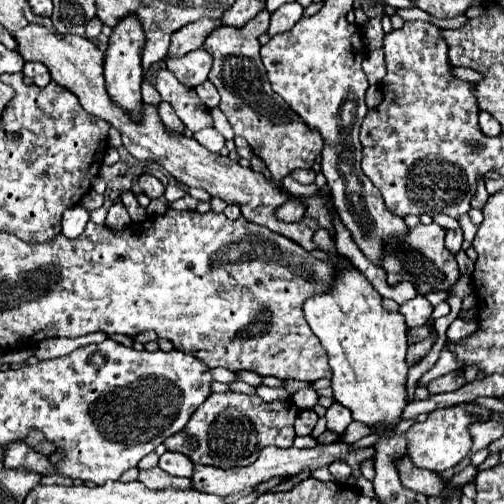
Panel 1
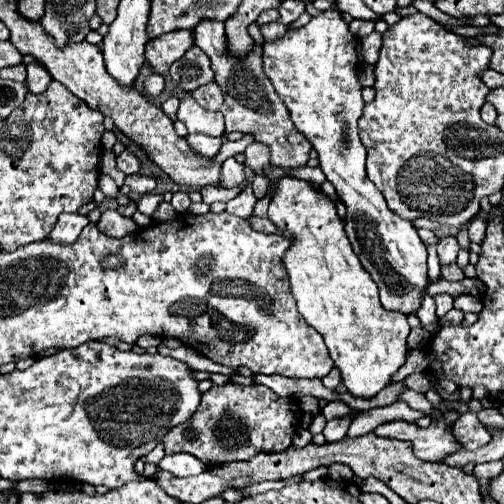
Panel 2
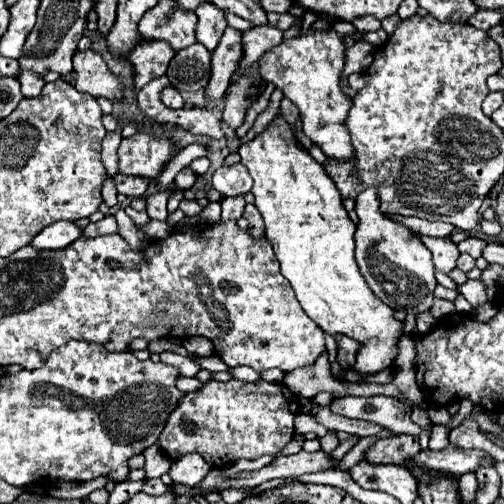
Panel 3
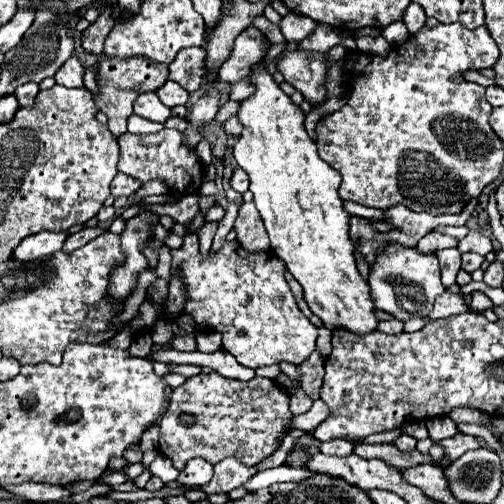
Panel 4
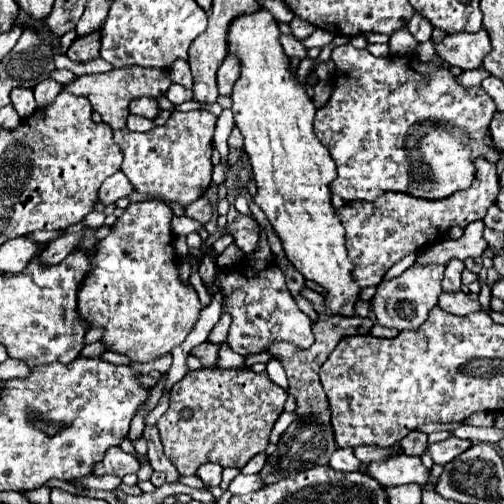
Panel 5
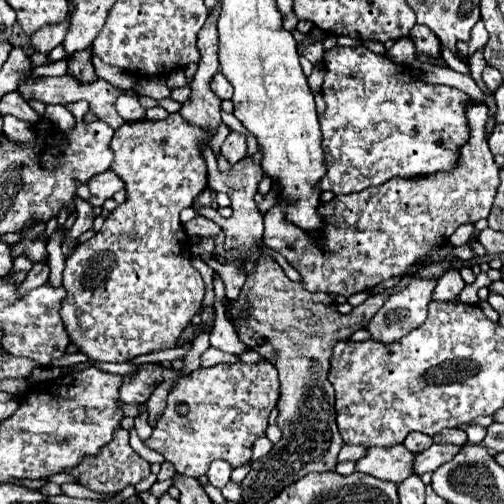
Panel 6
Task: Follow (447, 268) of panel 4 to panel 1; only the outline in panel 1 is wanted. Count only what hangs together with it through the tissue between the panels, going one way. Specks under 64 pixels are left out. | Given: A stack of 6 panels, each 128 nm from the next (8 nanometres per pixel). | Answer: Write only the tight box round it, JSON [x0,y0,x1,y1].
[446,230,462,254]

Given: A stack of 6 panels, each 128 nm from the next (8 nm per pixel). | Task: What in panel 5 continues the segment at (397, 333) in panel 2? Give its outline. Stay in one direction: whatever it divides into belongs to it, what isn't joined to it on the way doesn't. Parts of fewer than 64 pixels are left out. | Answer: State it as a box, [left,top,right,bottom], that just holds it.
[228,6,360,316]

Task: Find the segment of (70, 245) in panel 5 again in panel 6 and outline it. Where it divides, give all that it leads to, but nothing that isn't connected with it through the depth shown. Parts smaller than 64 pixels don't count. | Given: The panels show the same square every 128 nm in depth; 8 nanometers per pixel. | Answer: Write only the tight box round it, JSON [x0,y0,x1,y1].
[18,262,50,296]

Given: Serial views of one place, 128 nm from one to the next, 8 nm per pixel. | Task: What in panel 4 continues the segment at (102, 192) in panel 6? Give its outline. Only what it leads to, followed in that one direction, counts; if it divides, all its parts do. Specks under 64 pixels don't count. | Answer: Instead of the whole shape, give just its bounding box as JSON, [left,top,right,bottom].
[110,172,142,198]

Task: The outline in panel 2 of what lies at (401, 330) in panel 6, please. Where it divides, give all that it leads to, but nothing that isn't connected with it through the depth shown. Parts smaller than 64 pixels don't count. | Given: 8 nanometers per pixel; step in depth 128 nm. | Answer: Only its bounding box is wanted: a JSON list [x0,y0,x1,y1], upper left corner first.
[264,6,430,314]

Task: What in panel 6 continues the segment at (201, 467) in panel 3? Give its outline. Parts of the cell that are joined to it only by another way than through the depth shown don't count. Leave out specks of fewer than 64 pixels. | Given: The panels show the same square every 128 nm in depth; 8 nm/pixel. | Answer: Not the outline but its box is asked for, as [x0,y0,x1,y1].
[206,460,232,488]

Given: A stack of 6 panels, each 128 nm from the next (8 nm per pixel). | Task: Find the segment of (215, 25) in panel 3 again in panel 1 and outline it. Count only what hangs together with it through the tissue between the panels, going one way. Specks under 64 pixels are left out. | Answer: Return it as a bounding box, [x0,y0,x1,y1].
[202,10,322,188]

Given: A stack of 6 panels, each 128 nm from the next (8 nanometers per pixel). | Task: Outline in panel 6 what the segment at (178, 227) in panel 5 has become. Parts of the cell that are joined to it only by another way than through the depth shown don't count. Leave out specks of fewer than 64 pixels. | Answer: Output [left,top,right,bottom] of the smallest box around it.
[182,216,220,238]

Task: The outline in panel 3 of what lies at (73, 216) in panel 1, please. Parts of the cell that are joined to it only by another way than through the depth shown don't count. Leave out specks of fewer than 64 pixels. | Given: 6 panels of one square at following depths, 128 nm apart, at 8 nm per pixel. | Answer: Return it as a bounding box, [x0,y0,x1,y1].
[30,222,82,250]

